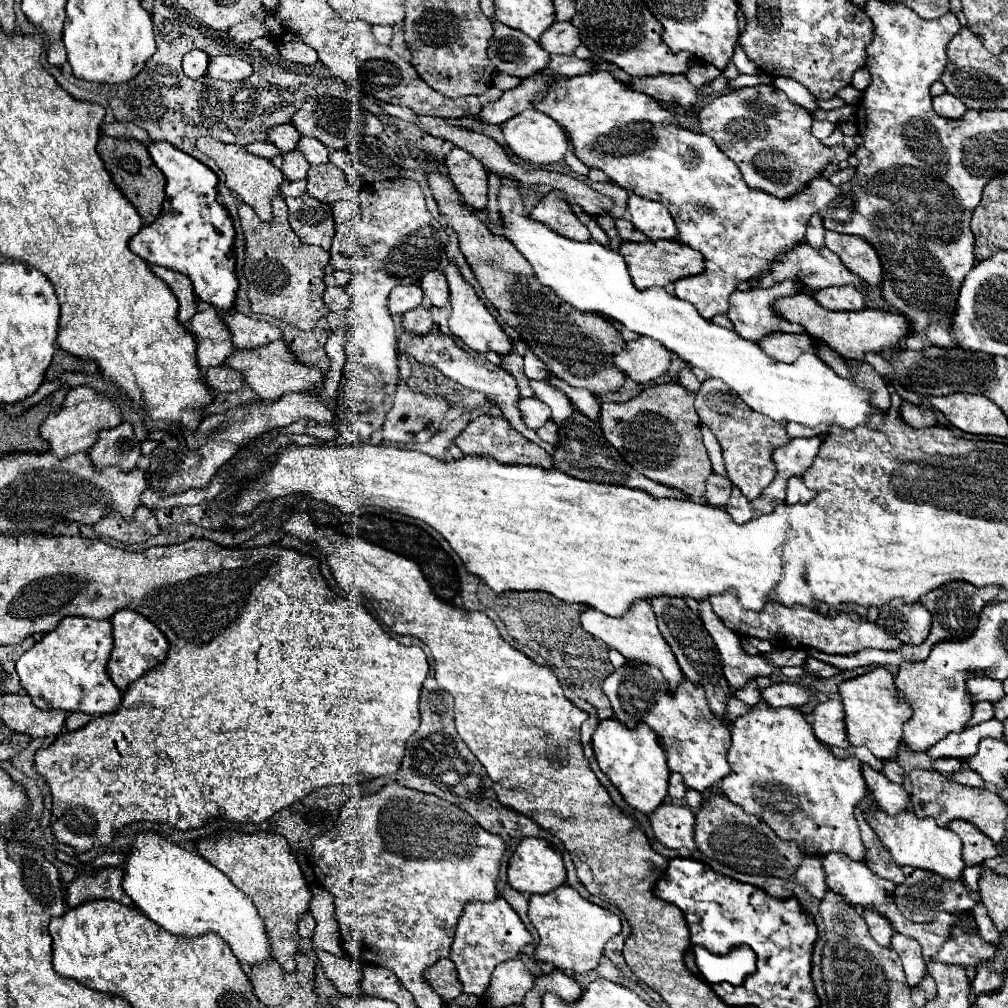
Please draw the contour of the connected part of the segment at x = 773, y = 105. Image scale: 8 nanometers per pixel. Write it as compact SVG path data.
M770 84L726 92L702 106L698 120L702 134L710 136L740 168L744 182L776 198L790 198L814 176L822 174L834 158L834 150L812 136L810 126L814 118Z

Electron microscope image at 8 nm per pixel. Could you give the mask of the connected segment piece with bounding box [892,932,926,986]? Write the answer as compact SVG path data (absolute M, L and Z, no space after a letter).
M894 934L892 936L892 948L898 952L904 972L906 972L906 980L910 986L918 984L922 980L922 976L926 974L926 966L924 966L924 958L920 952L920 944L908 936L902 934Z

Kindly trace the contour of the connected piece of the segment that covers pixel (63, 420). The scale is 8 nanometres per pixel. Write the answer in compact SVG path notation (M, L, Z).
M78 386L68 392L60 410L44 420L44 424L40 426L40 436L50 444L52 454L56 454L58 458L66 458L78 452L88 452L96 444L98 432L102 432L104 428L110 430L120 422L122 418L118 406L114 406L106 396L94 392L92 388Z

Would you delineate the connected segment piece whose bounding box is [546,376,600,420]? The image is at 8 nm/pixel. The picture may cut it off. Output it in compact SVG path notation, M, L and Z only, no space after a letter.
M550 376L546 382L550 382L552 386L560 388L560 390L574 402L574 406L576 406L582 414L586 414L586 416L592 418L592 420L598 418L598 414L600 414L600 404L598 404L598 400L596 400L596 396L594 396L592 392L586 392L586 390L582 390L582 388L572 388L570 384L566 384L564 380L560 380L560 378L556 378L556 376Z

